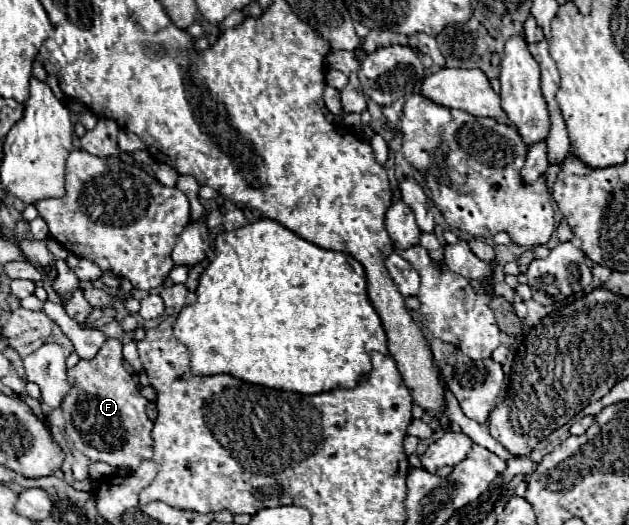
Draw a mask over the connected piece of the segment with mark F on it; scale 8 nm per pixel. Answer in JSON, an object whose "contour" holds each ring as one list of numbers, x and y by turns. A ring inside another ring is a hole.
{"contour":[[109,339,107,345,97,353,97,357,89,361,81,359,73,369,67,371,67,375,73,389,71,389,71,395,63,399,61,411,65,417,67,437,83,455,87,455,91,461,103,461,103,463,109,463,111,467,131,469,131,471,135,471,141,465,141,461,153,457,153,439,151,439,153,423,145,413,147,399,139,393,131,375,125,371,121,343,117,339]]}

